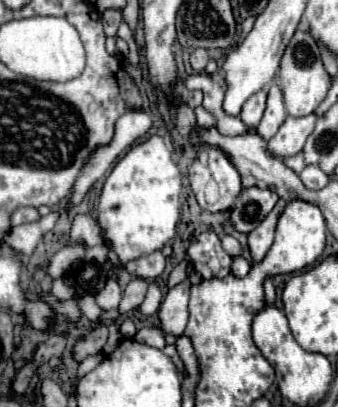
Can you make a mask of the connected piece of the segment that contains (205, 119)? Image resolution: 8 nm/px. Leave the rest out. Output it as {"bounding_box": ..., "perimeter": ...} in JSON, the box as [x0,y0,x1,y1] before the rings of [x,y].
{"bounding_box":[195,106,217,126],"perimeter":[[[197,106],[195,108],[195,114],[197,114],[197,124],[199,126],[215,126],[217,124],[215,116],[211,112],[207,112],[203,106]]]}

